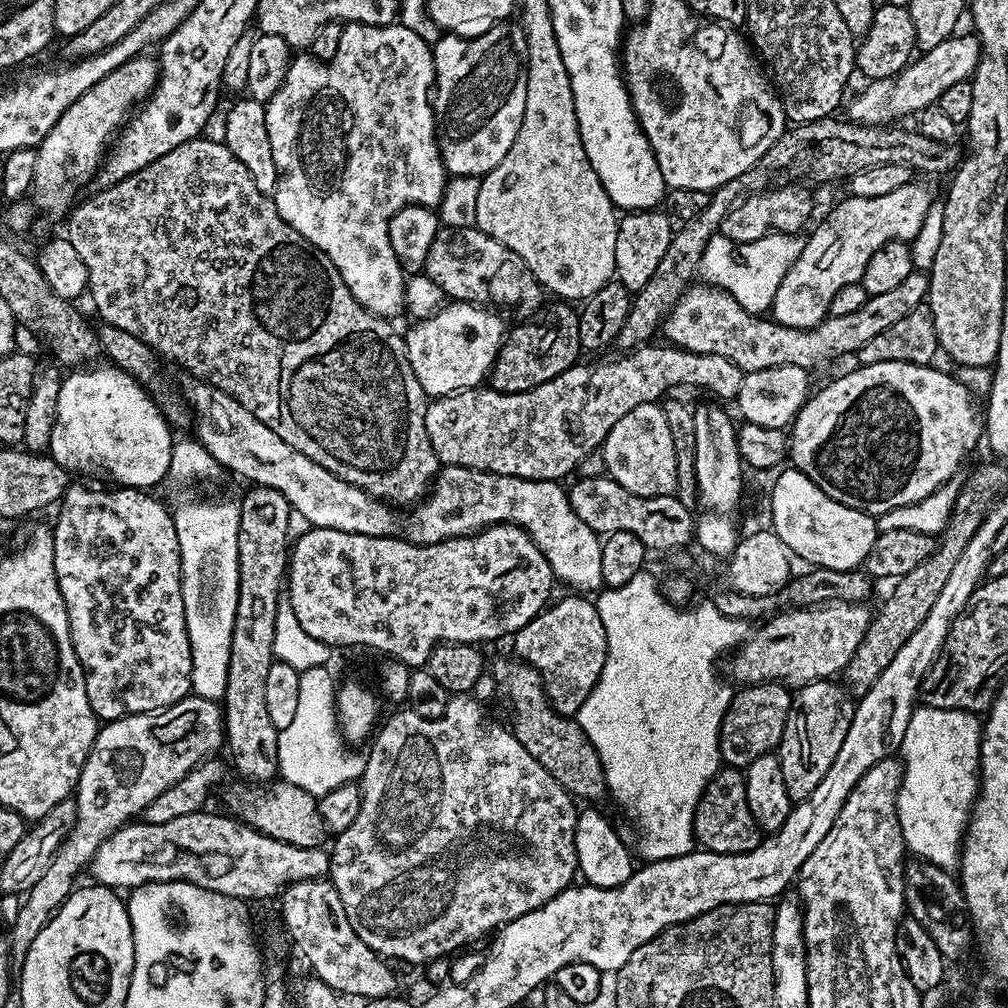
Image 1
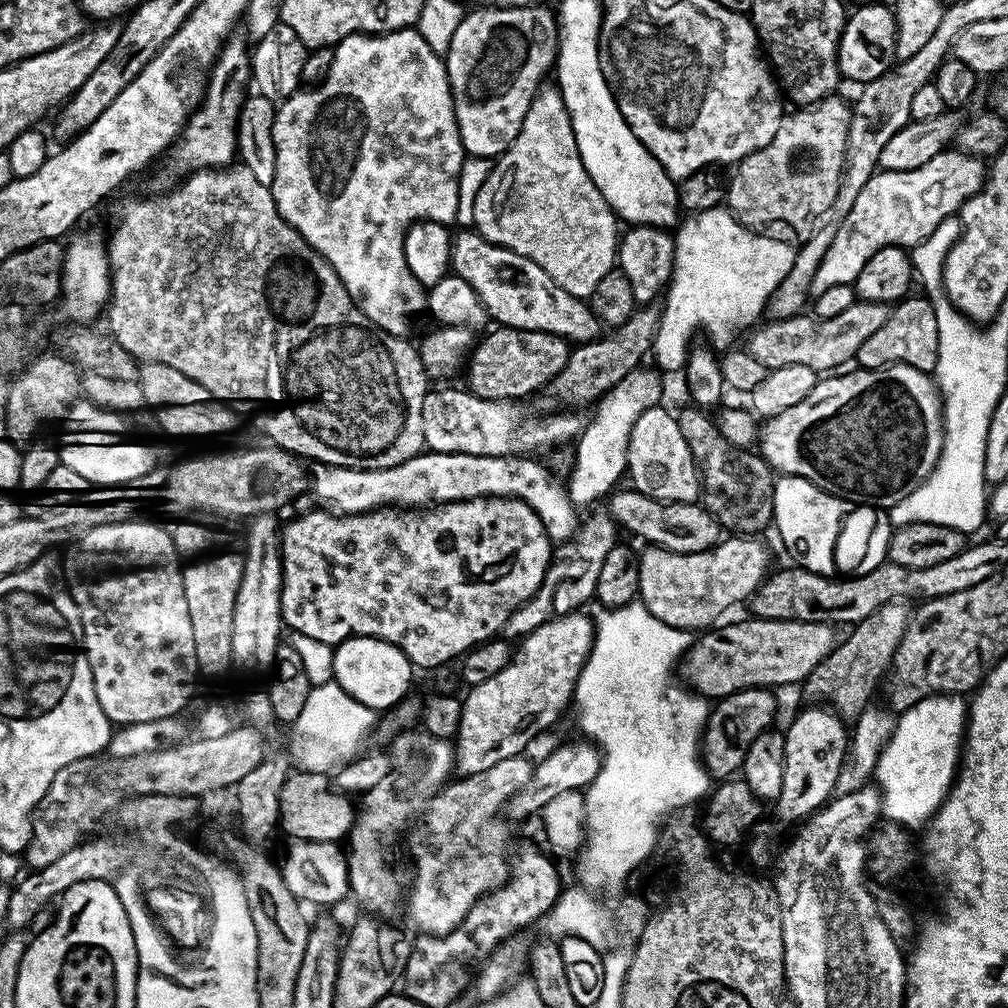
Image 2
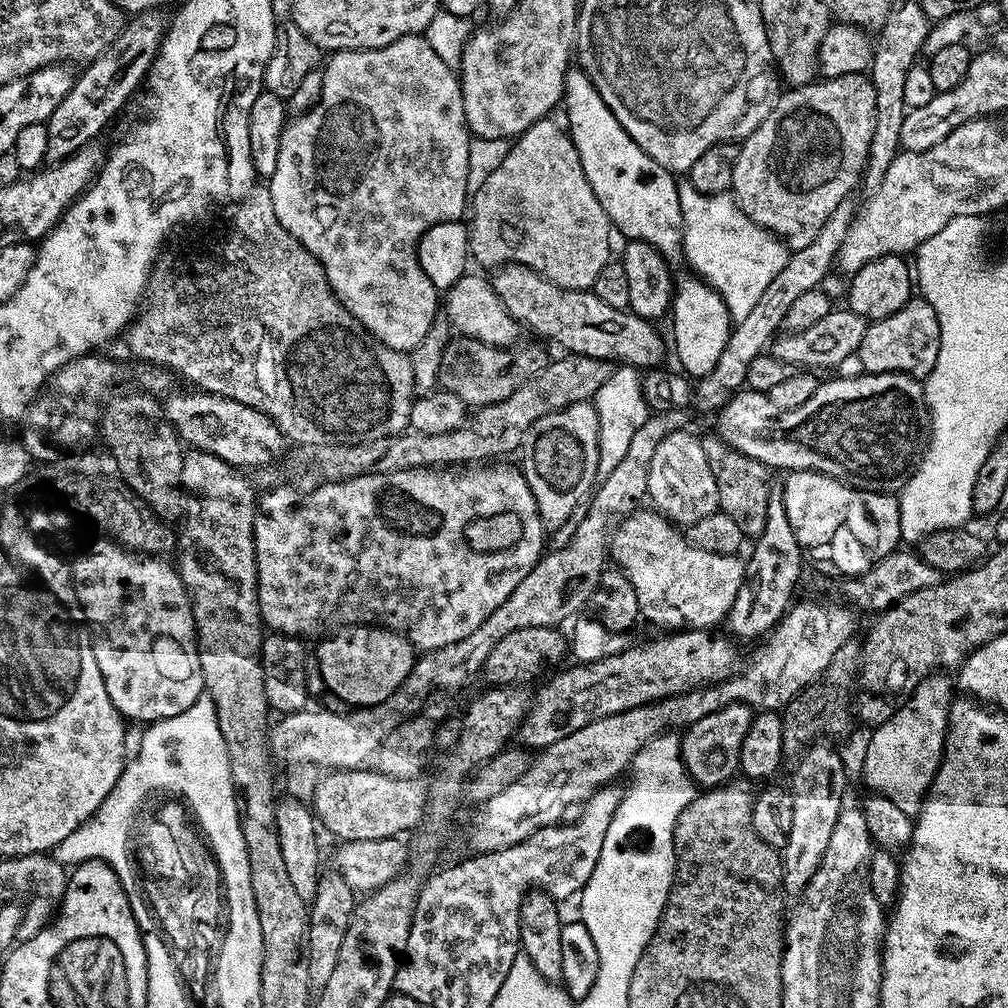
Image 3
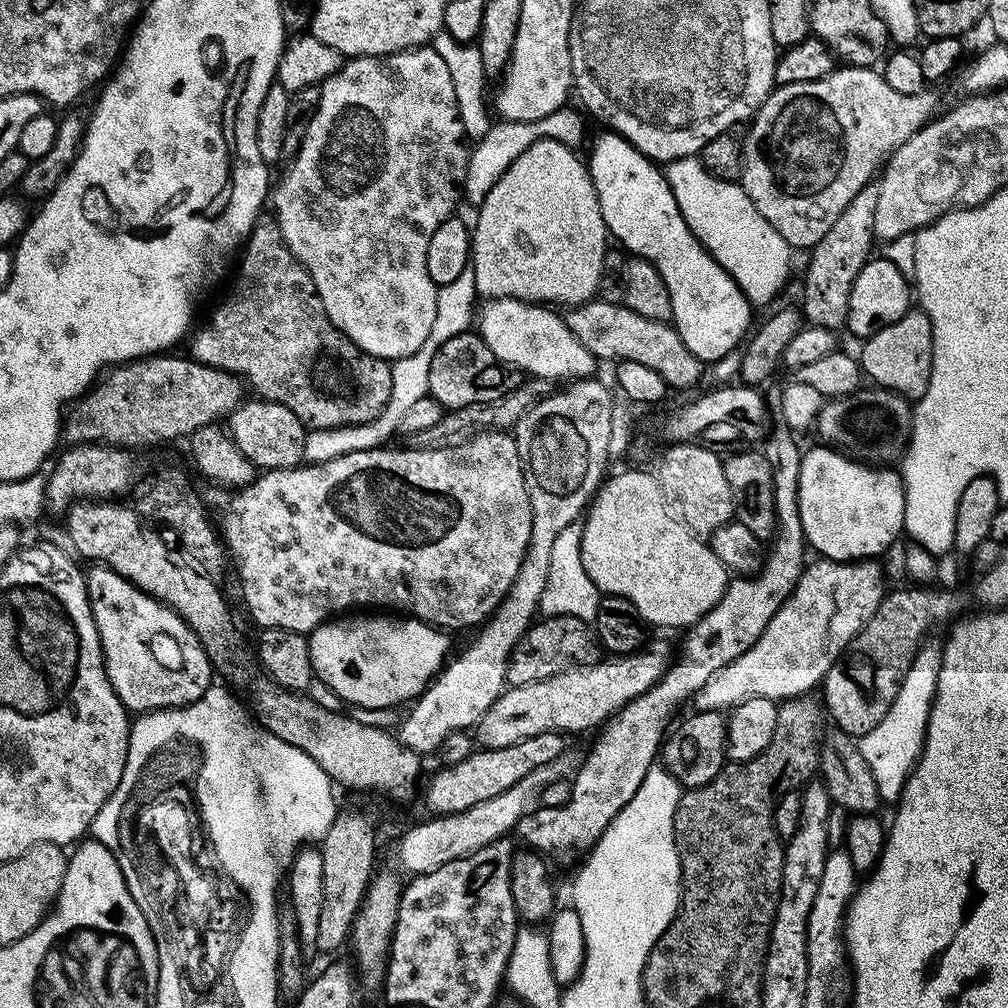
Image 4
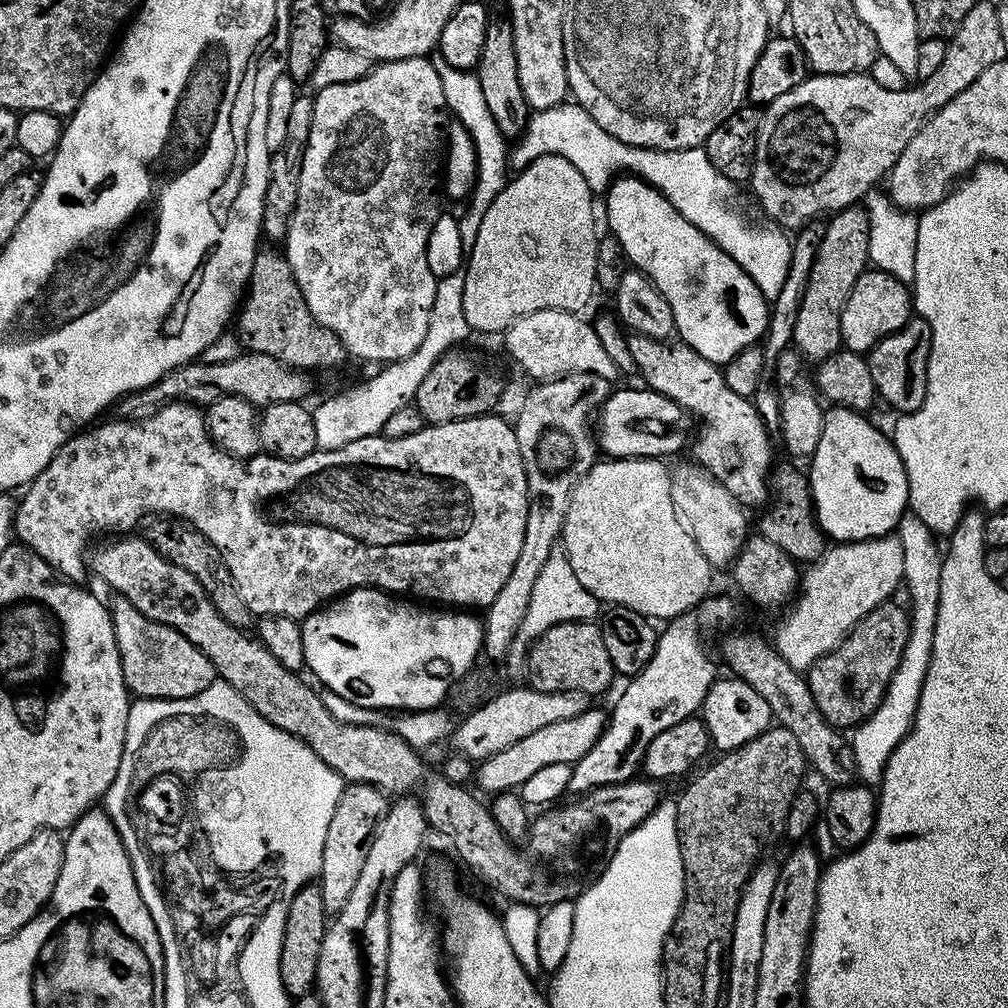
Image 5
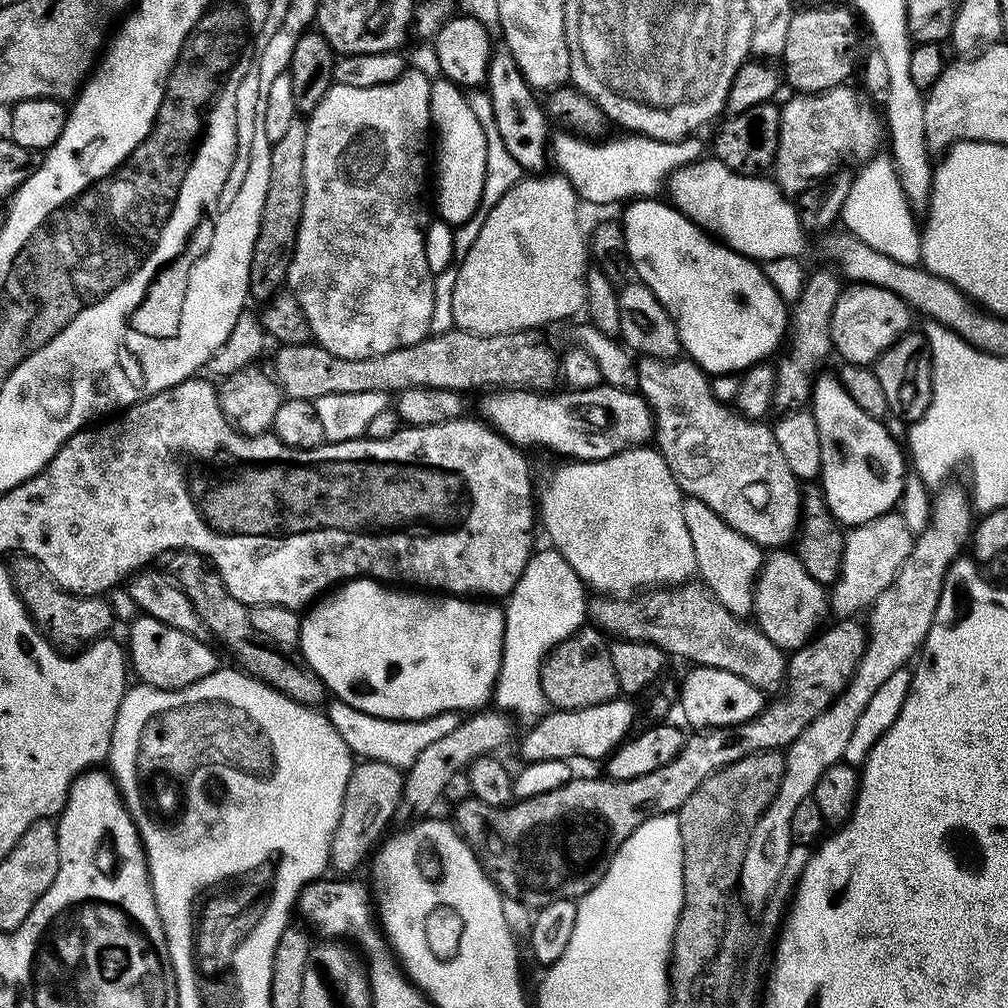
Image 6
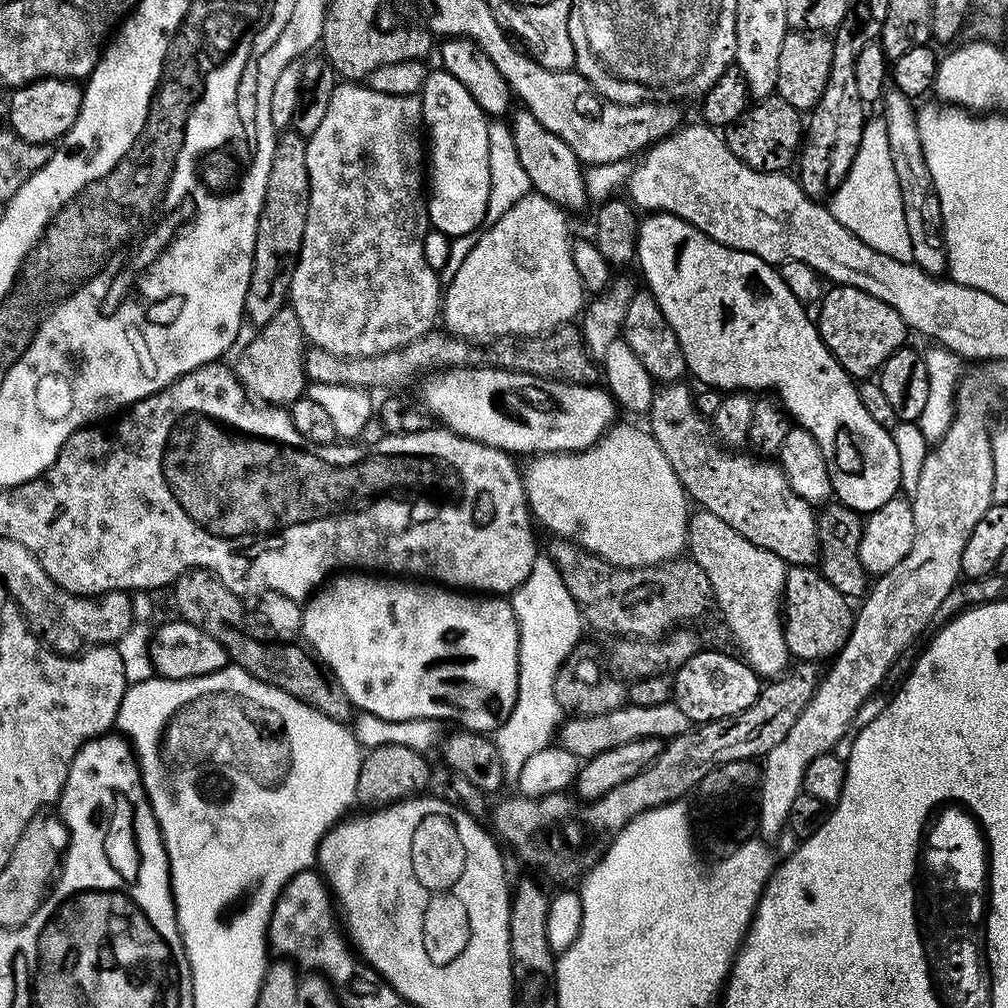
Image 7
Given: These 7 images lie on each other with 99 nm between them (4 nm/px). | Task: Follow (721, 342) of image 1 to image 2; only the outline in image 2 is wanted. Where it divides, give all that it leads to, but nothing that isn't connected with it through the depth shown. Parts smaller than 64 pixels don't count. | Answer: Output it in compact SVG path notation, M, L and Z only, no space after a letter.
M860 300L834 318L801 314L785 320L768 320L751 329L752 337L746 344L746 351L754 354L754 358L769 370L782 366L810 366L817 374L828 374L843 369L847 360L855 361L862 342L886 323L889 311L889 305Z

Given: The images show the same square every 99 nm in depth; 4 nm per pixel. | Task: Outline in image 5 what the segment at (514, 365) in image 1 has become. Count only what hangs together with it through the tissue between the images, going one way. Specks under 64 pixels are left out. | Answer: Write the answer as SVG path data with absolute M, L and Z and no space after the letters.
M457 346L449 349L434 362L434 366L430 367L426 378L419 383L414 403L422 414L425 425L445 424L455 420L469 420L475 416L487 416L495 409L492 407L499 402L500 395L504 392L503 378L490 365L483 364L474 353L467 352L464 348L466 347Z

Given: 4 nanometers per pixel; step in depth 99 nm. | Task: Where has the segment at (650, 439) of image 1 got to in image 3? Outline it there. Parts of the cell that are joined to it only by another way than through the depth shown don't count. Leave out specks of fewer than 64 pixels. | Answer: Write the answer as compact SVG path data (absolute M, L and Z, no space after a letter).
M677 430L658 442L654 458L650 458L650 478L648 479L649 501L653 500L655 511L677 526L687 526L710 518L710 514L720 511L718 502L718 482L706 462L706 450L699 439L695 440L685 430Z

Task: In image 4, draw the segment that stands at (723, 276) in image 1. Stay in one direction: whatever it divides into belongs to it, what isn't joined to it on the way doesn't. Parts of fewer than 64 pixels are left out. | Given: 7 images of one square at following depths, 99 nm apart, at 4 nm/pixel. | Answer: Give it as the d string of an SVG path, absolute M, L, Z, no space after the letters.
M699 155L683 156L667 161L663 169L668 179L674 202L686 218L686 226L698 238L698 242L734 278L749 304L759 306L768 303L784 286L788 271L792 268L792 245L758 214L758 206L750 202L739 183L719 180L708 172Z

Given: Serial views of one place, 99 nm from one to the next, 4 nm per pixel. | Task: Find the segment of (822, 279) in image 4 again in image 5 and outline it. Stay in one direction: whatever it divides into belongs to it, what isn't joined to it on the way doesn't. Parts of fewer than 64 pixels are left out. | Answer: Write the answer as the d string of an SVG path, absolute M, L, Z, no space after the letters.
M860 206L844 208L824 225L825 234L810 269L809 282L798 307L792 338L792 344L805 361L819 362L842 347L842 306L846 306L846 298L850 298L854 282L858 282L870 264L868 243L873 221L862 209Z

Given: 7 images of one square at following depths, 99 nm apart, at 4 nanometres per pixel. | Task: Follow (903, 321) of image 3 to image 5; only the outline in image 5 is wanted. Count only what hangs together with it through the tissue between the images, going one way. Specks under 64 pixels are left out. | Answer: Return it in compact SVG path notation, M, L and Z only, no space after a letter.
M913 315L906 322L906 326L902 326L902 330L894 330L894 334L882 338L882 342L875 344L872 351L867 353L876 395L881 401L885 400L896 414L917 412L922 406L928 389L928 363L931 353L930 326L917 315Z

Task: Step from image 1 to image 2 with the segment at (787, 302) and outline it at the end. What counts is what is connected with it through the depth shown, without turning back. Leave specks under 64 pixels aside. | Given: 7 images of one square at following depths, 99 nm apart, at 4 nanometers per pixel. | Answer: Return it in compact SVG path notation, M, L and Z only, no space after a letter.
M945 150L934 154L926 166L918 170L898 170L897 172L877 171L876 175L866 182L862 194L854 202L846 222L842 222L840 232L834 234L818 274L814 274L812 292L820 293L830 286L841 284L855 285L862 266L878 254L883 248L902 248L911 250L934 234L938 222L953 219L974 194L984 187L986 164L978 156L959 150Z

